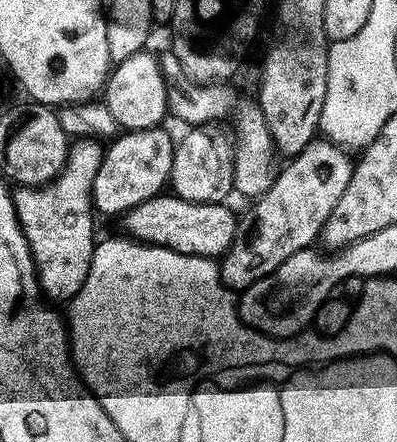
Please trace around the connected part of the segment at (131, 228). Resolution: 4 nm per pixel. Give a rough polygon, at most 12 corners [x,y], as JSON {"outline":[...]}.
{"outline":[[164,192],[122,215],[122,233],[219,260],[240,223],[230,205]]}

